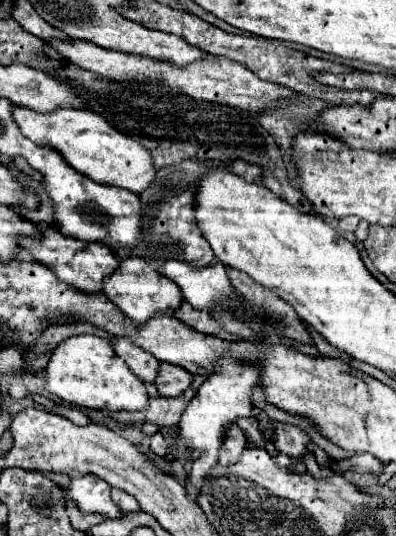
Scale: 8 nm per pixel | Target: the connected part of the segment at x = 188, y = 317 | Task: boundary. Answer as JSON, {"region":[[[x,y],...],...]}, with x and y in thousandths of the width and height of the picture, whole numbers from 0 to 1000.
{"region":[[[462,563],[462,567],[457,567],[457,575],[452,575],[452,578],[442,578],[442,590],[447,590],[447,597],[467,601],[472,608],[492,608],[492,604],[497,604],[497,597],[503,597],[503,593],[513,593],[513,582],[503,582],[503,578],[482,575],[482,567],[477,567],[477,563]]]}

